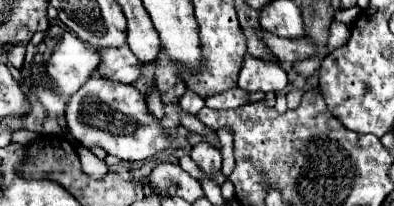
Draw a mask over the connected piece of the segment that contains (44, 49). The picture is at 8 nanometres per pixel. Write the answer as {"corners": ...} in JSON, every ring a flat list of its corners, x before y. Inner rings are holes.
{"corners":[[51,26,47,32,37,32,35,38,27,44,27,56,21,76,25,84,33,90,37,100,49,112,49,118,45,122,45,134,61,132,57,118,65,114,67,98,89,80,89,76,97,70,97,62,99,62,99,54,91,50,89,44,79,42,75,34,71,34,61,26]]}

